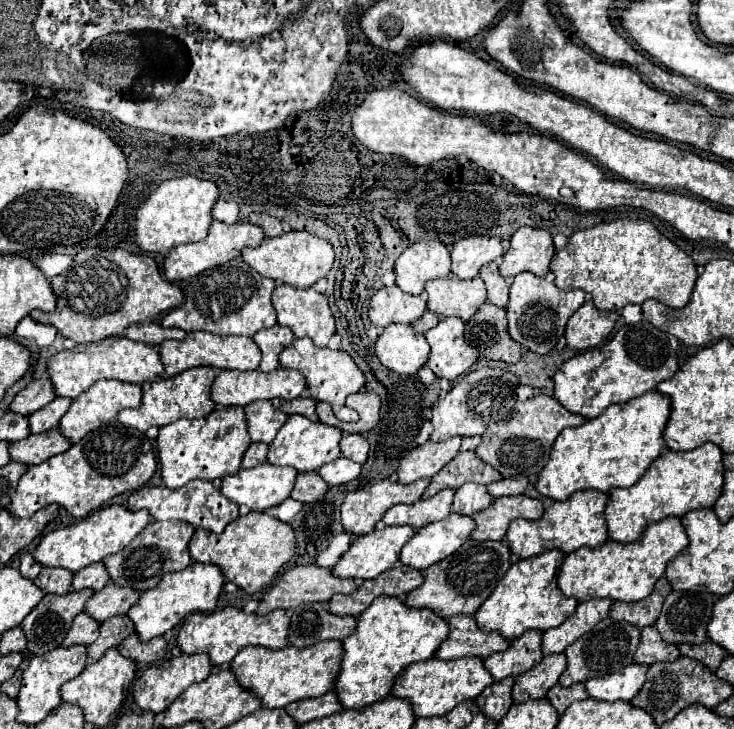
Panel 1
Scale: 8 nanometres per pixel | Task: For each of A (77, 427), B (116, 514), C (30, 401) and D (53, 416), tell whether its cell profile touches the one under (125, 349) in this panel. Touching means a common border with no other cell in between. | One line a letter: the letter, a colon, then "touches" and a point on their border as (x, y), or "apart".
A: touches (107, 378)
B: apart
C: touches (51, 385)
D: touches (64, 396)

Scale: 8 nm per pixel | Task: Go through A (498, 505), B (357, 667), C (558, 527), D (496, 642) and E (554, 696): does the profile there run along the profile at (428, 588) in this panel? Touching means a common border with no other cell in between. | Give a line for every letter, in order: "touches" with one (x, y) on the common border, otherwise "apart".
A: touches (486, 540)
B: touches (424, 608)
C: touches (508, 547)
D: touches (460, 613)
E: apart

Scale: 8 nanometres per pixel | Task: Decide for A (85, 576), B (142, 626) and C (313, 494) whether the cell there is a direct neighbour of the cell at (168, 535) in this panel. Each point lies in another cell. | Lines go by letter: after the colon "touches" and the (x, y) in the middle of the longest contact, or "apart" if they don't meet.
A: touches (106, 570)
B: touches (166, 574)
C: apart

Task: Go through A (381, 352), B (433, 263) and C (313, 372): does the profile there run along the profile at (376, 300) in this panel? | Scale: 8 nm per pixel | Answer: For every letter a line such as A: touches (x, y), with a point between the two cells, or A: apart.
A: touches (398, 323)
B: touches (406, 292)
C: apart

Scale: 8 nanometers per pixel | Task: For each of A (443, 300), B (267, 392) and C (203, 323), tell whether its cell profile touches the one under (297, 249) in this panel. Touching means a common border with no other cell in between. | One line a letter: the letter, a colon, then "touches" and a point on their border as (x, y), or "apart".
A: apart
B: apart
C: touches (257, 271)

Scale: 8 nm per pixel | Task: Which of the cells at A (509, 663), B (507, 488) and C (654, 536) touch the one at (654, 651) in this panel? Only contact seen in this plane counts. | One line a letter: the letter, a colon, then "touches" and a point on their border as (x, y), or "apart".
A: apart
B: apart
C: apart

